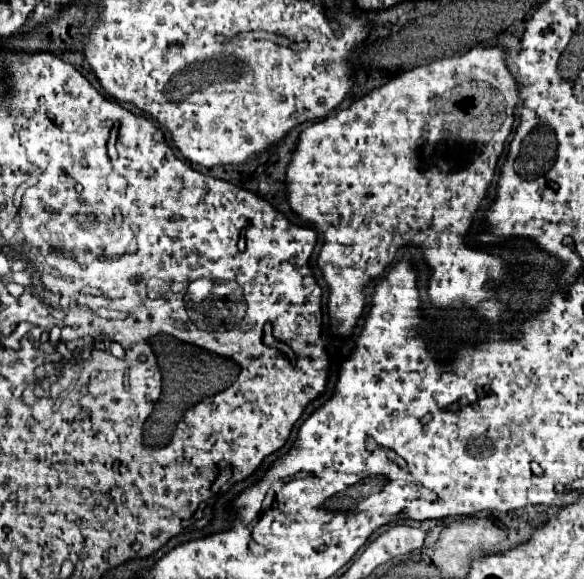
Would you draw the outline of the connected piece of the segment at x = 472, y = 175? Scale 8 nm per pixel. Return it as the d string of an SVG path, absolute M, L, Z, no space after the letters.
M473 48L463 56L451 56L451 58L441 58L435 60L431 64L425 66L417 66L413 70L407 70L403 74L399 74L397 78L389 80L385 86L375 88L371 94L363 96L361 100L357 100L351 108L335 112L331 116L327 116L325 120L309 126L307 130L303 130L303 134L299 136L297 148L293 152L293 160L289 162L287 168L287 196L289 196L289 204L293 208L293 212L297 212L303 220L315 224L315 228L319 228L319 232L323 232L325 236L325 244L321 248L321 256L317 260L325 282L329 284L329 316L331 316L331 324L333 324L333 332L347 336L351 334L357 318L363 312L365 306L365 298L363 298L363 284L367 284L371 278L379 276L385 266L389 266L395 258L395 254L405 246L405 244L417 244L421 246L425 260L433 272L431 280L429 280L429 296L435 304L439 306L447 306L453 302L461 302L461 304L471 304L473 308L477 306L477 310L491 310L491 316L505 316L505 314L513 314L511 310L507 310L499 300L487 300L485 306L481 306L481 280L491 280L491 278L501 278L503 276L503 260L499 260L499 256L489 254L481 248L473 248L473 246L465 246L467 242L467 232L469 226L473 222L473 216L481 204L481 200L487 194L487 188L493 180L495 174L495 166L497 160L503 152L505 140L511 134L511 122L513 122L513 110L519 98L519 88L517 82L513 80L513 76L509 74L507 66L505 66L505 52L501 48Z

